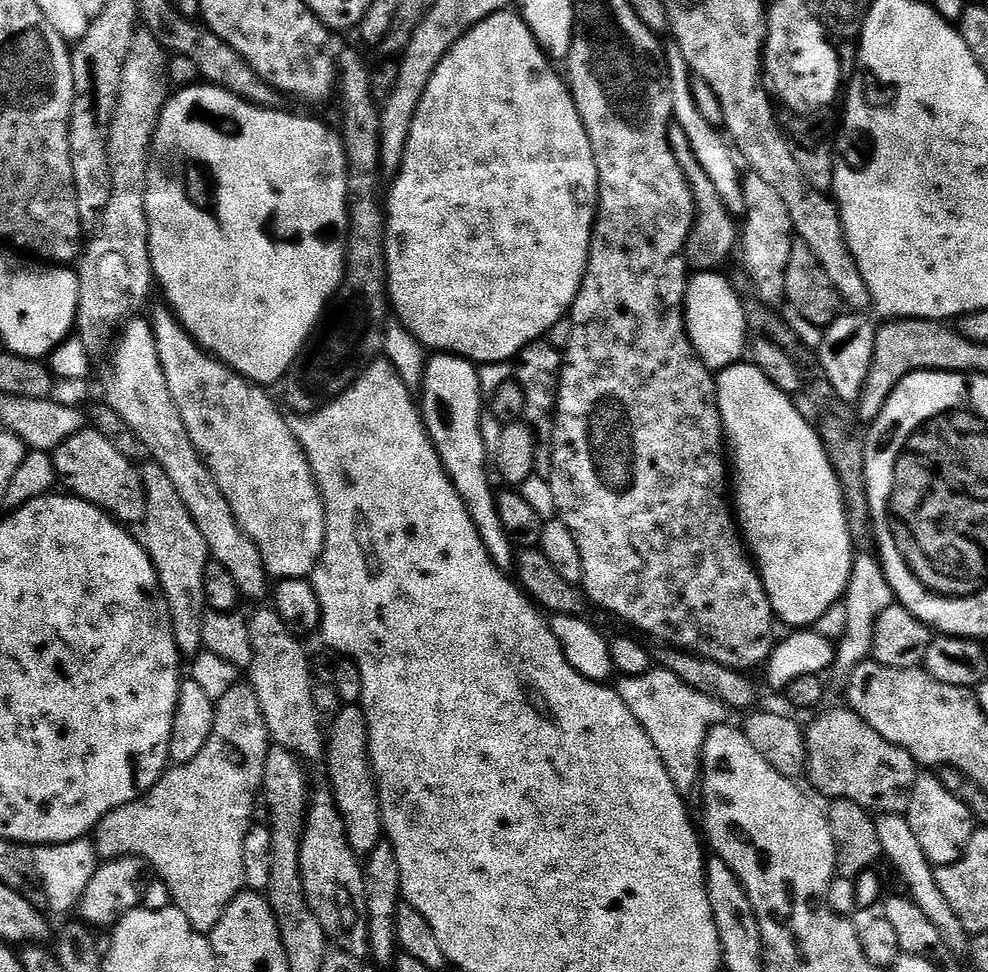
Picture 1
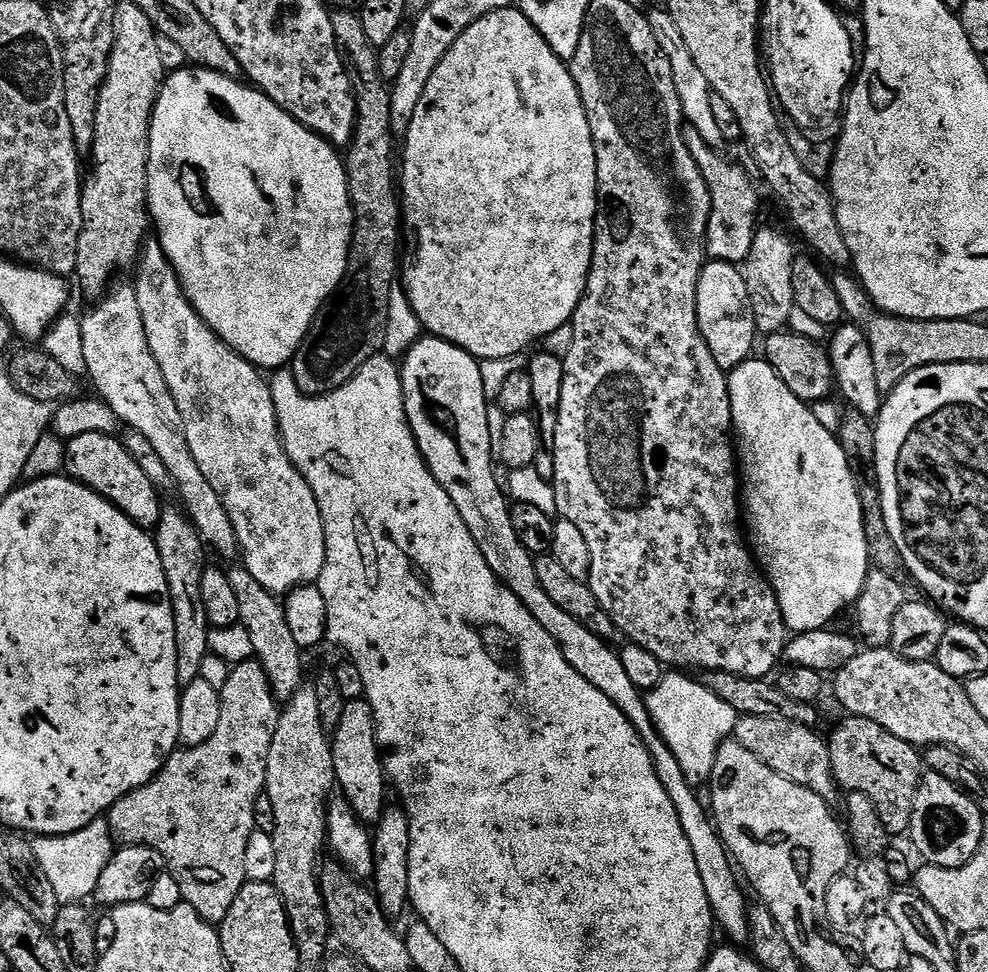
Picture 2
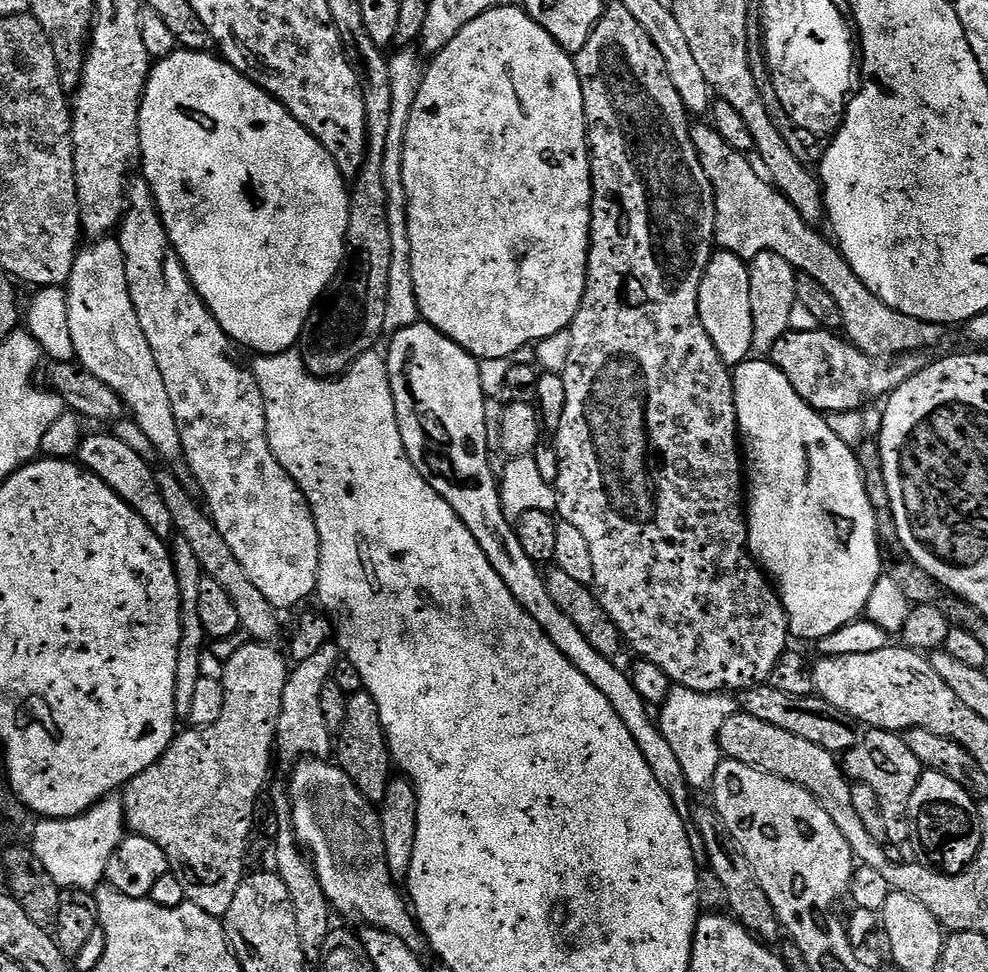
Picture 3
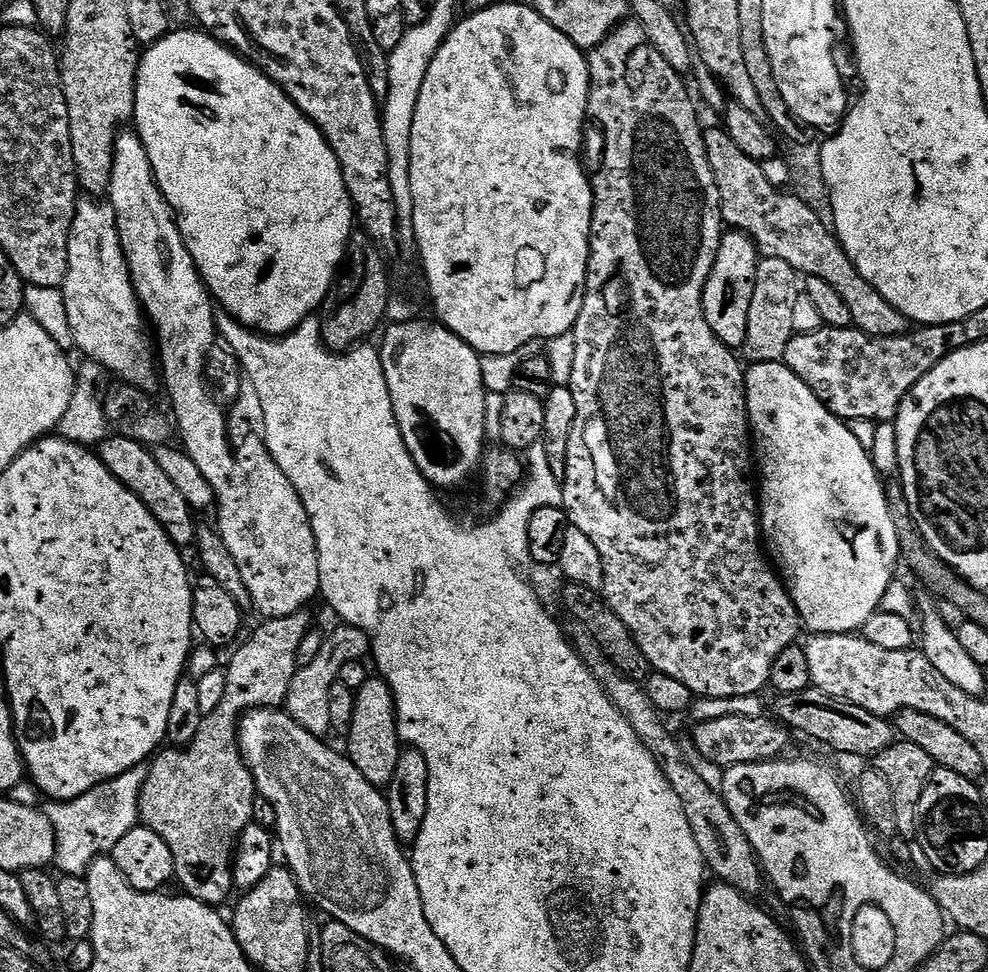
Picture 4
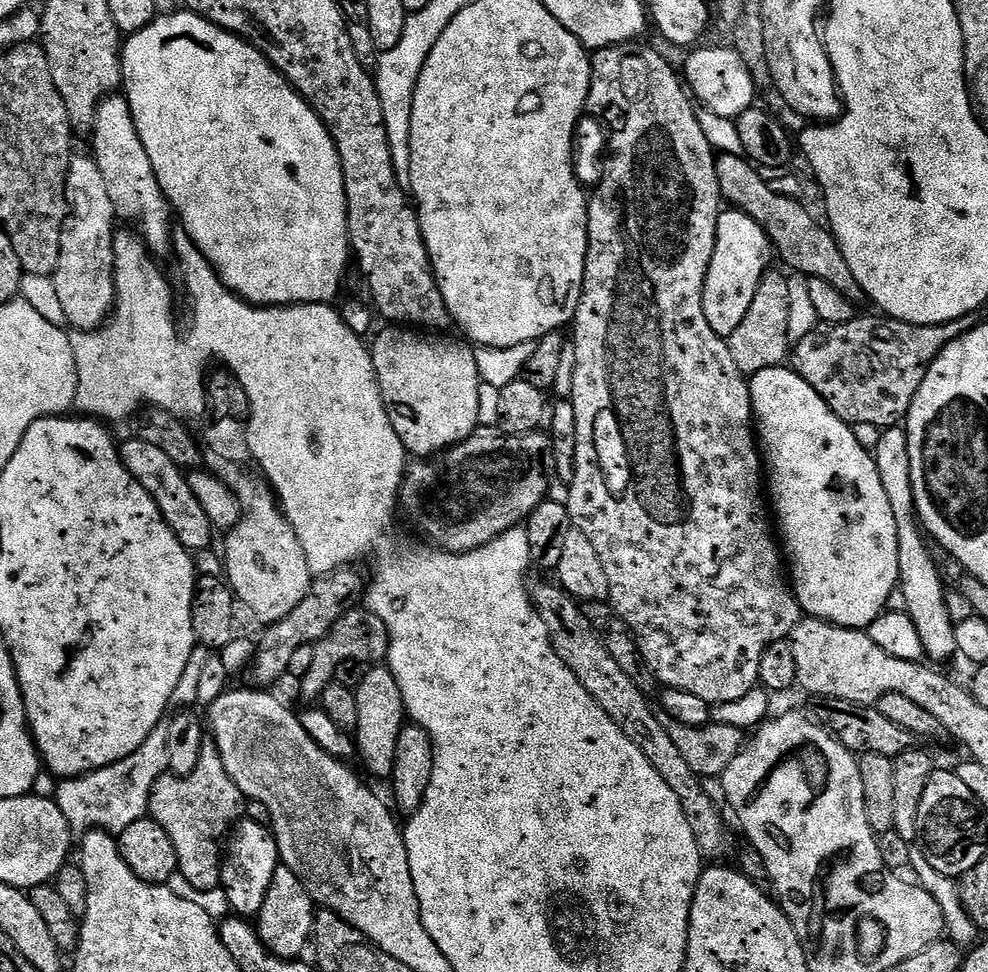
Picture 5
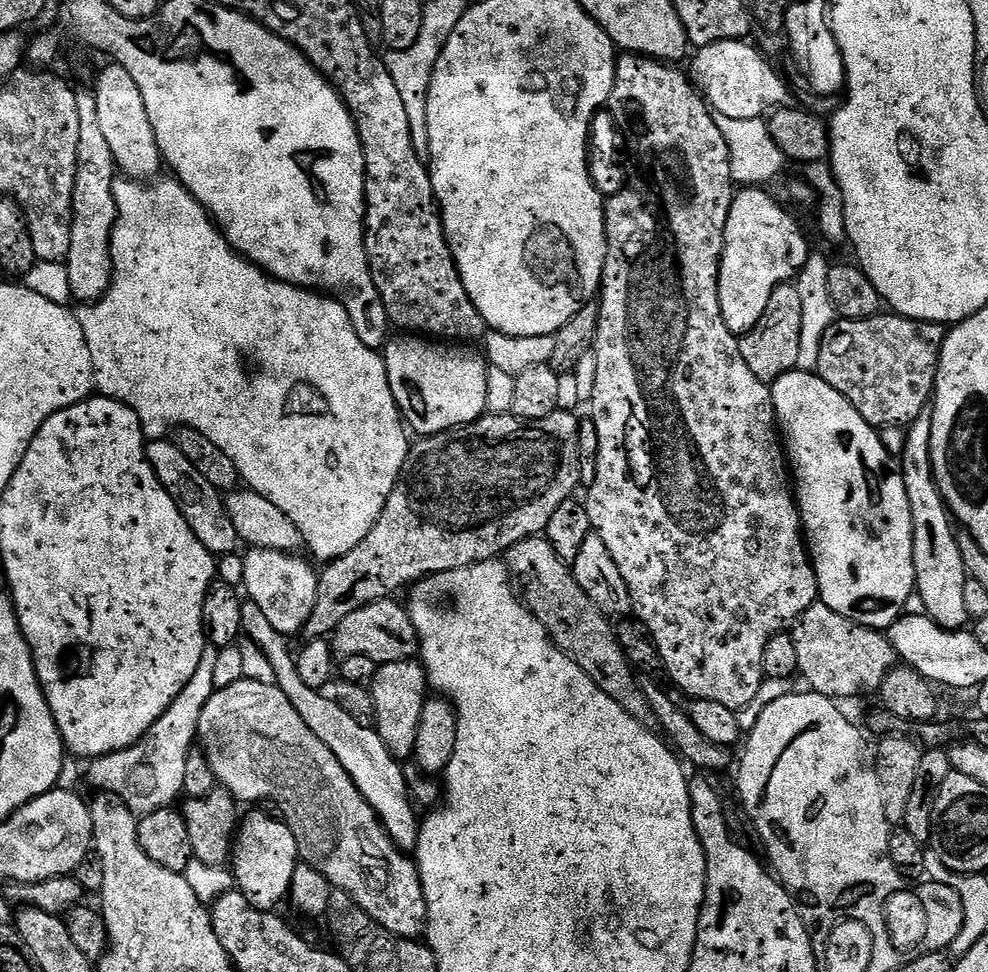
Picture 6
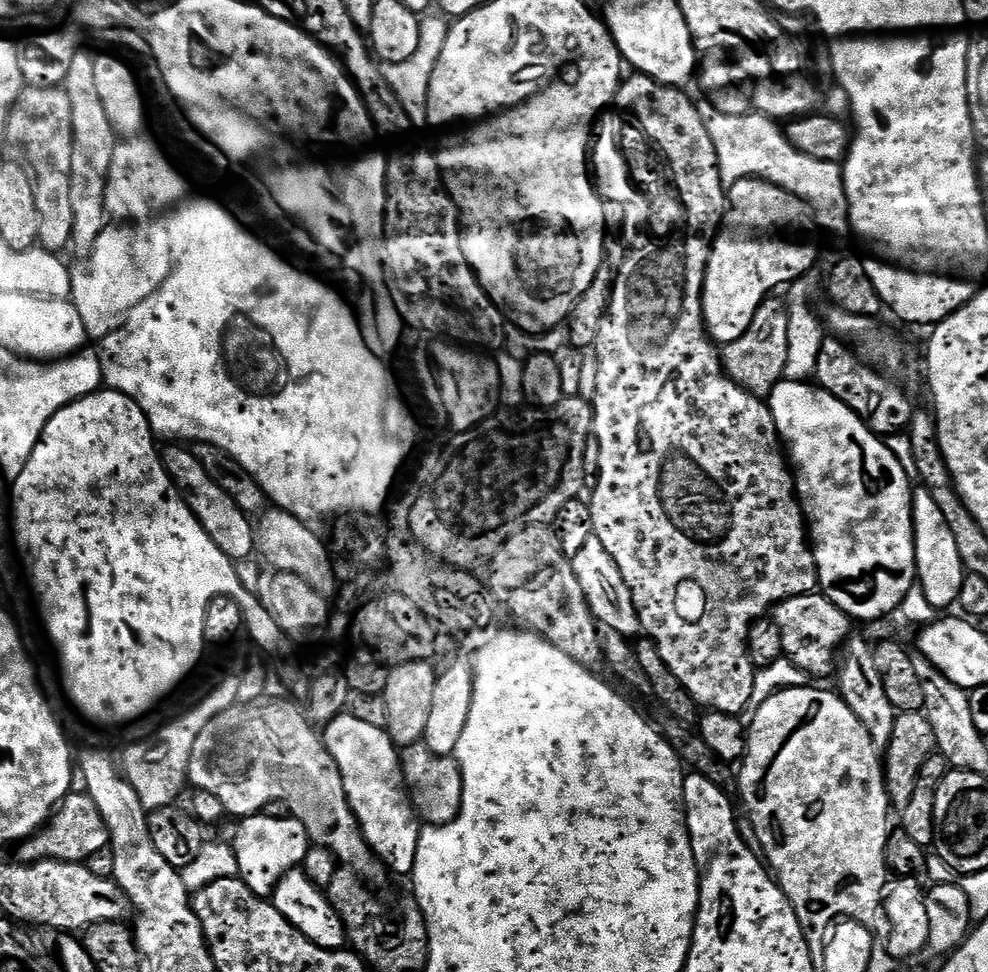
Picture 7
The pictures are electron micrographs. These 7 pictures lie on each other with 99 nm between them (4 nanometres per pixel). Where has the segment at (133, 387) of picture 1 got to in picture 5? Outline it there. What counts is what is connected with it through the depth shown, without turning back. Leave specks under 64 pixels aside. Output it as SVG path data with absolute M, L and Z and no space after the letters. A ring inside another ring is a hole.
M77 155L68 171L70 219L66 224L60 264L54 273L67 323L80 328L81 333L101 327L117 304L114 242L118 217L103 171L99 163L88 156Z

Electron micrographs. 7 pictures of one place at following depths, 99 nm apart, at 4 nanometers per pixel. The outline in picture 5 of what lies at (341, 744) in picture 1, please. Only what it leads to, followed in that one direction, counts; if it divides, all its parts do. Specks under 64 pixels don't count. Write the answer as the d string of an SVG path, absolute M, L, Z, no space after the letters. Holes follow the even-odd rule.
M372 666L369 667L366 678L362 678L362 682L355 685L354 693L358 712L354 736L358 741L358 750L364 754L364 760L374 775L391 777L392 768L396 765L400 736L406 729L404 689L391 668Z

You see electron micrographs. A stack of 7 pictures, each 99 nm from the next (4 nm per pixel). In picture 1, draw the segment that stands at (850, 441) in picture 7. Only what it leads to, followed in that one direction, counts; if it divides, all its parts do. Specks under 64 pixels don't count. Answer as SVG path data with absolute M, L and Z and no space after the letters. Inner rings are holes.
M741 362L732 364L723 369L715 377L716 401L720 407L720 420L724 424L724 434L726 437L726 448L730 453L730 484L734 489L734 515L738 521L738 527L742 533L742 539L755 563L756 571L759 572L766 594L770 598L775 619L780 620L792 630L804 630L809 626L814 626L830 610L830 606L841 603L851 578L852 563L854 559L854 545L852 535L848 529L848 519L844 509L844 491L840 488L838 478L834 474L832 460L826 454L824 444L820 440L819 431L814 424L807 420L806 416L798 411L793 397L789 393L778 390L762 370L758 370L751 362Z

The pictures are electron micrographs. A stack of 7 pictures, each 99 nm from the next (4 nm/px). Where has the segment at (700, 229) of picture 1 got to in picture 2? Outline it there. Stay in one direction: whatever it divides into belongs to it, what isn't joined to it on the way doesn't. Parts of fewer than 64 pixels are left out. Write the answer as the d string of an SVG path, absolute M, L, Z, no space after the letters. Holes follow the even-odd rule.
M690 127L684 128L684 141L686 150L694 158L698 170L708 187L708 193L712 195L712 215L708 217L708 233L704 236L704 247L707 255L714 260L725 260L727 264L743 265L752 245L752 239L756 237L756 229L760 216L760 196L748 177L748 172L740 164L727 160L723 151L711 148L698 130Z

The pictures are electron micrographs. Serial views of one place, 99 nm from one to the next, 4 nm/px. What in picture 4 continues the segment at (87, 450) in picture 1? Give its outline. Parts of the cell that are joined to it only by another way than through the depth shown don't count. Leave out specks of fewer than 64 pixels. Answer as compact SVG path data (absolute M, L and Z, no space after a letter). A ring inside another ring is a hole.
M112 434L99 444L98 455L120 482L131 492L138 494L138 498L142 498L142 502L152 511L154 518L158 518L162 530L166 530L166 534L175 542L177 548L188 550L195 545L198 521L195 520L197 517L194 515L194 509L186 502L182 490L178 490L178 486L170 482L170 477L162 470L162 466L158 466L149 445L132 440L129 436Z

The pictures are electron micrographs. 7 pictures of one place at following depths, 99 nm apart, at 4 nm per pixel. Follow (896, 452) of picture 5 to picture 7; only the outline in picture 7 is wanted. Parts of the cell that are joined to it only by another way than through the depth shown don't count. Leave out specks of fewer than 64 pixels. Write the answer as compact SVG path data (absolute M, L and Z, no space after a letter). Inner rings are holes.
M919 487L913 491L912 499L912 533L916 535L916 578L918 586L930 598L930 604L937 610L948 610L957 603L962 590L962 582L966 569L962 562L962 554L958 554L958 545L954 542L954 534L947 526L946 518L934 501L928 488Z

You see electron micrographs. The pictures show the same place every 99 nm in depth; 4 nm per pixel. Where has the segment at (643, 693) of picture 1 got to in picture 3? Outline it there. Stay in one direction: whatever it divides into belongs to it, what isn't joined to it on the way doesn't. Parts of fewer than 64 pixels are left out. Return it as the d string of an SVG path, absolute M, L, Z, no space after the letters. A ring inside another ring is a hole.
M679 686L673 687L672 692L666 698L664 704L658 708L658 723L660 732L670 742L670 747L674 749L674 755L678 757L678 763L682 766L682 774L686 774L689 789L707 789L712 783L714 774L722 759L720 751L720 731L722 726L726 726L726 718L735 716L738 711L738 700L735 695L723 692L699 692Z

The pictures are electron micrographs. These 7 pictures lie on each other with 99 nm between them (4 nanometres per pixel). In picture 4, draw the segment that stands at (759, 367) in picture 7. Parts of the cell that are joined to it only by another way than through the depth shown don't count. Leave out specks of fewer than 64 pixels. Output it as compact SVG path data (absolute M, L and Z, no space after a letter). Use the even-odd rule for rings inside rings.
M770 256L756 266L754 298L750 298L750 318L746 322L746 342L742 349L745 361L752 364L780 362L794 335L794 302L800 297L798 274L782 258Z

